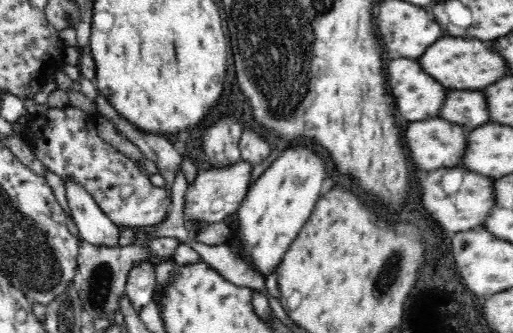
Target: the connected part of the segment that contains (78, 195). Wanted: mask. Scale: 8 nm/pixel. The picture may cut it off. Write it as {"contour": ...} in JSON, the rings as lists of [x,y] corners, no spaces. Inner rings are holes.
{"contour":[[[65,180],[66,197],[81,238],[95,246],[117,247],[121,233],[117,224],[107,217],[83,186],[73,180]]]}

